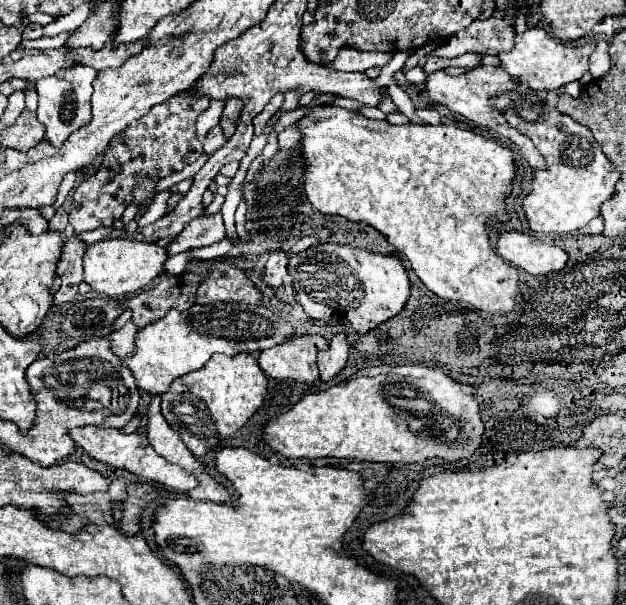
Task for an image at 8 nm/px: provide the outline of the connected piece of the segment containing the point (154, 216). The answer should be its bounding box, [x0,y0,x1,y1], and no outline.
[139,189,173,227]

